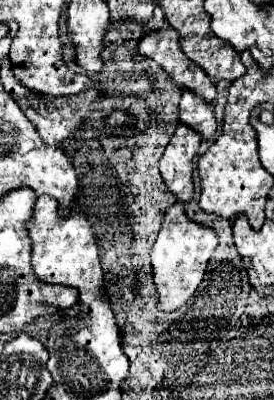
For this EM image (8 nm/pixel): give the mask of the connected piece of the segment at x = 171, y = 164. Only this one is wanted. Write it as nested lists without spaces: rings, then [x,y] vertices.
[[[179,123],[161,155],[159,169],[165,185],[179,201],[193,199],[193,157],[201,145],[201,135]]]

